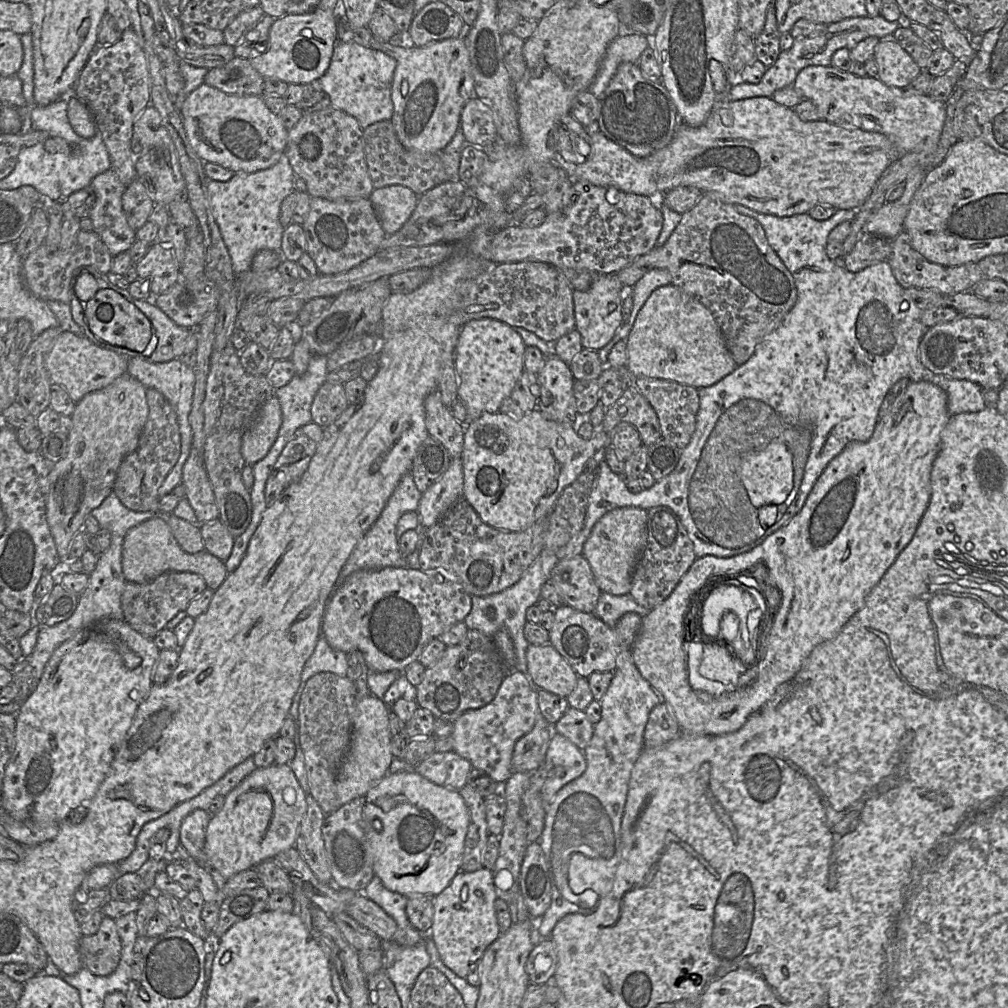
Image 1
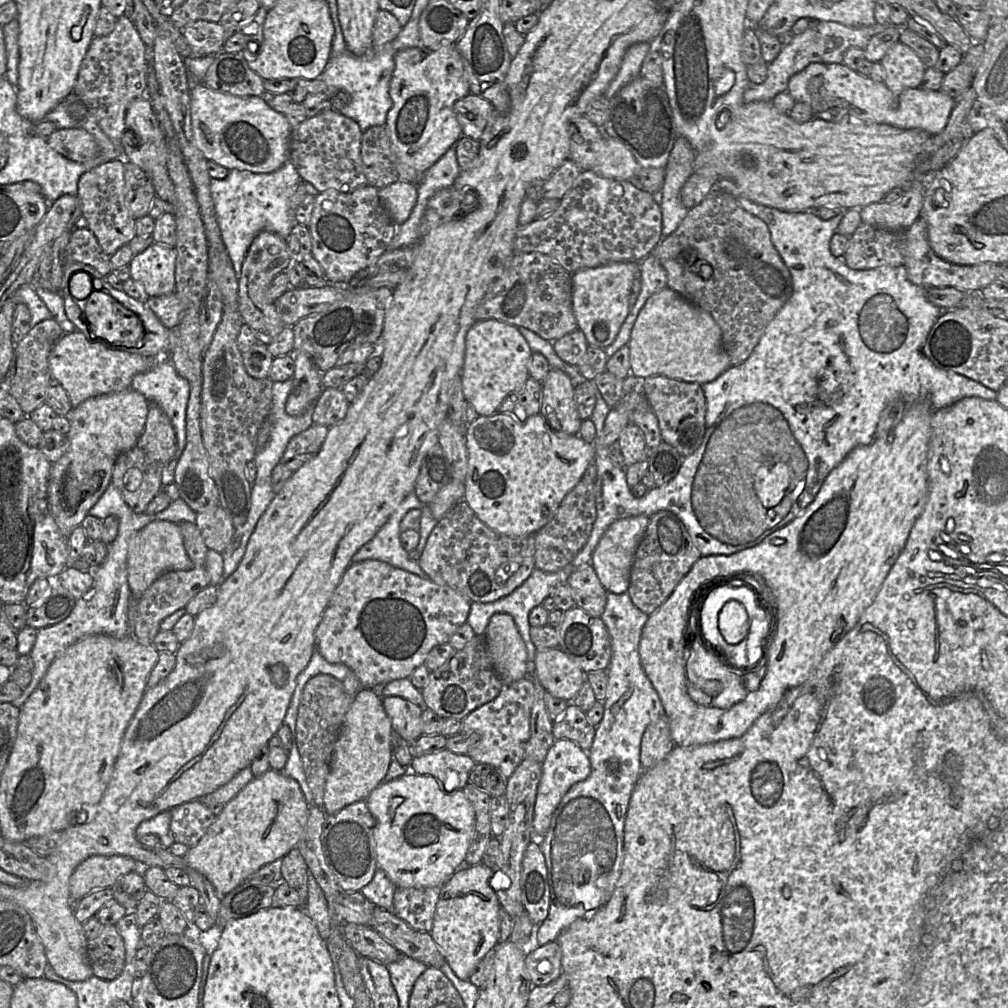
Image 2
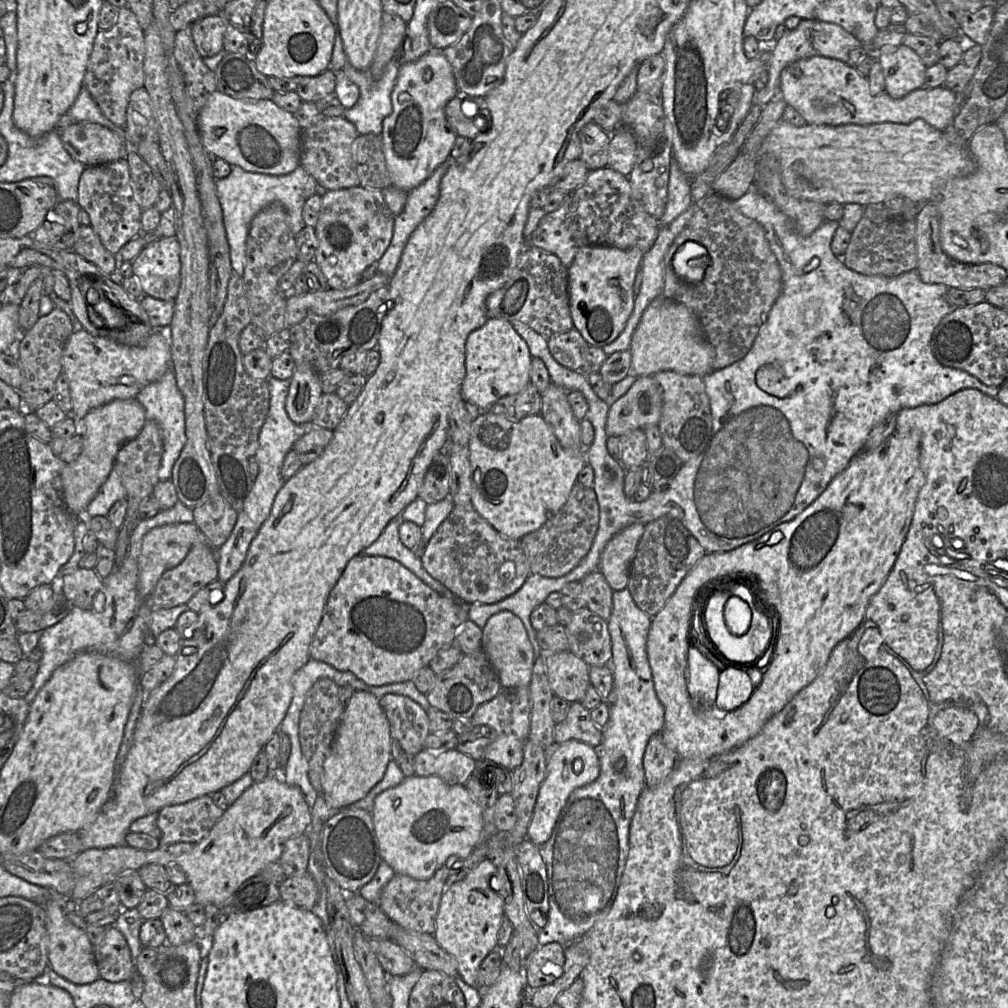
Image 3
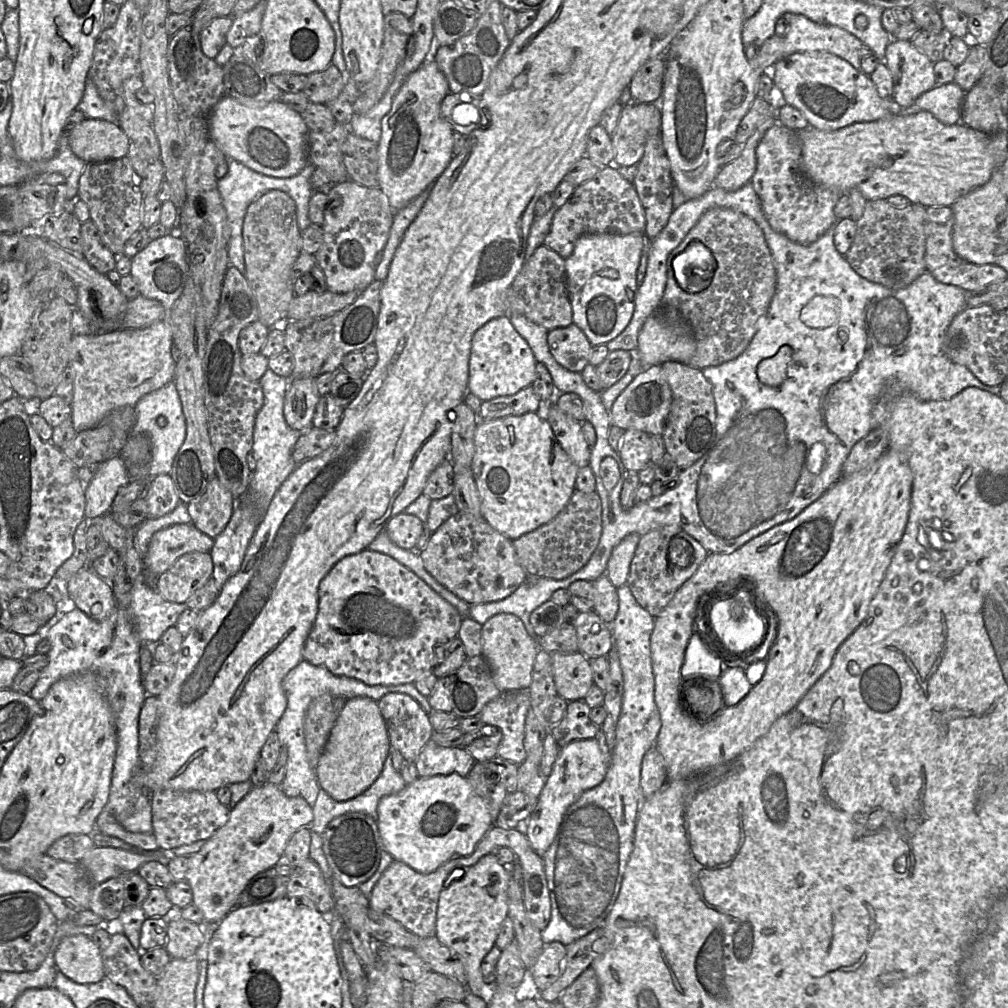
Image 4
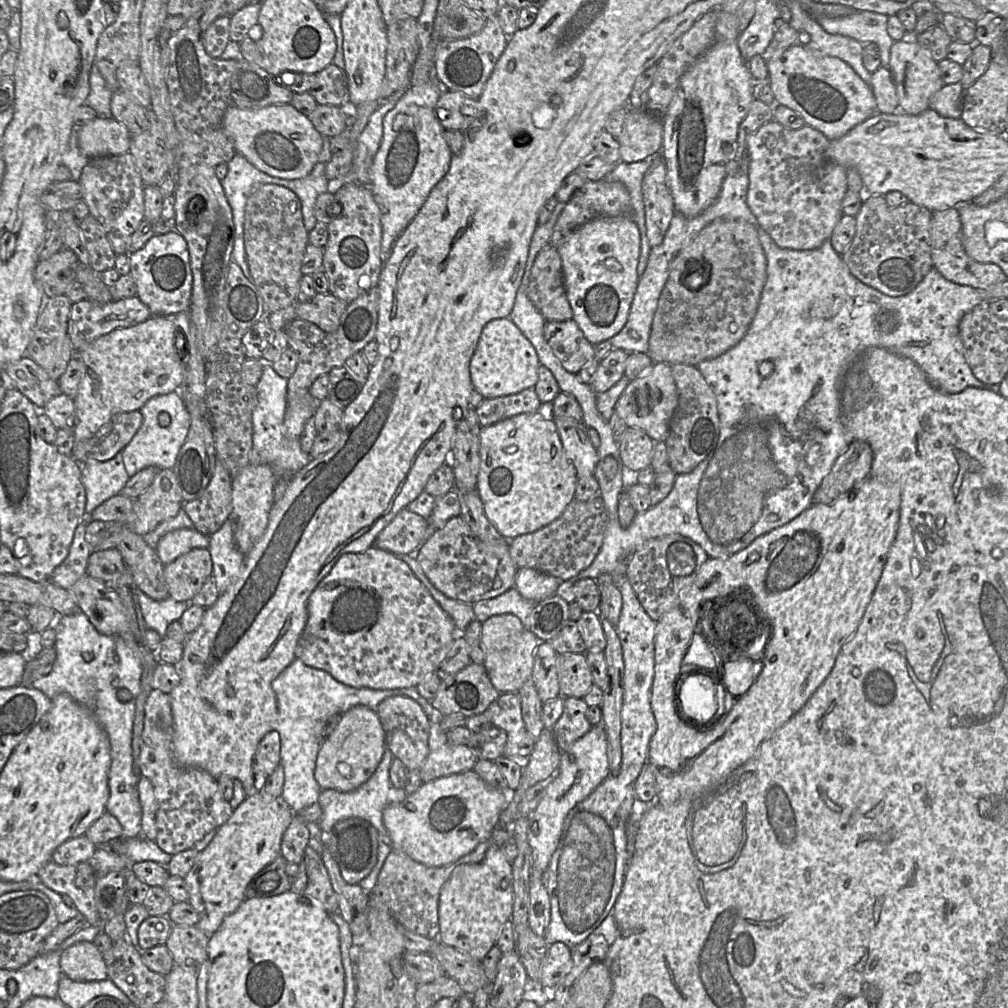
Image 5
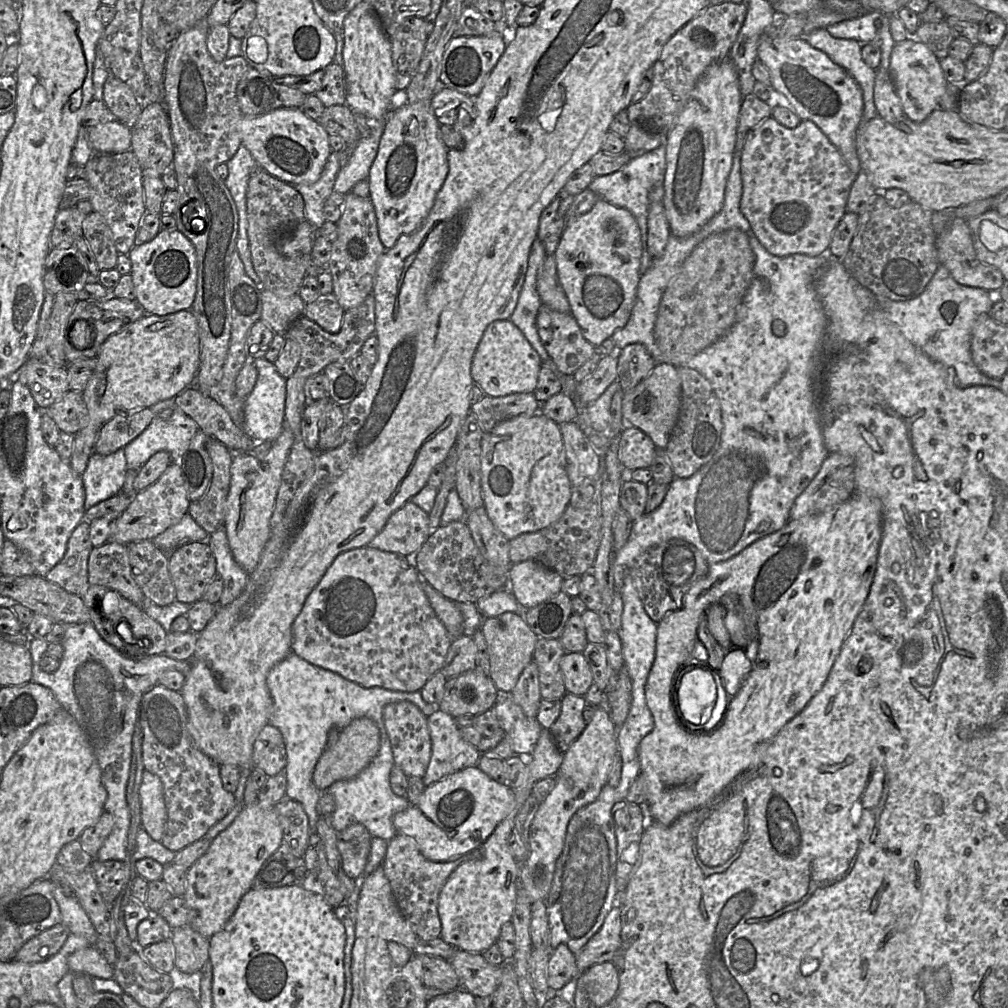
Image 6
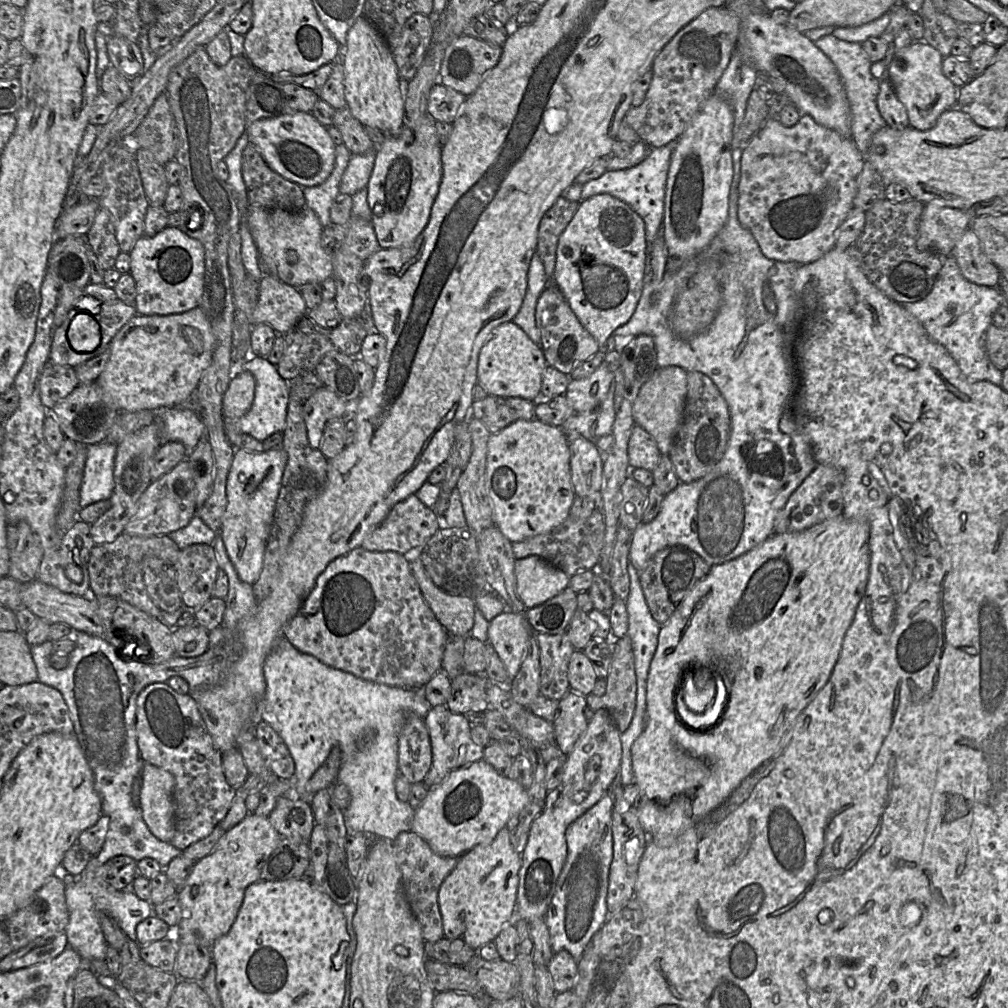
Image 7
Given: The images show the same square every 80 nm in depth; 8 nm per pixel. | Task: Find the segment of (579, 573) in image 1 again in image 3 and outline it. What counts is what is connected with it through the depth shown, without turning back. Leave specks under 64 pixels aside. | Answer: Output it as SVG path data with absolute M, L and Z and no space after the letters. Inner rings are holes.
M600 570L589 573L581 581L584 600L587 608L608 620L613 609L613 592L605 576Z

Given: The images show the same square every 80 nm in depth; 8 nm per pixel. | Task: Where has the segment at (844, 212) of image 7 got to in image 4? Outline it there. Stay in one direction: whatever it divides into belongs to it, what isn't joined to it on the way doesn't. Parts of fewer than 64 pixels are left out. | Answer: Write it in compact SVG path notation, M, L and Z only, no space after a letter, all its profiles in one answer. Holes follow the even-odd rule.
M776 123L766 131L756 148L756 170L750 183L771 227L793 242L810 245L838 221L834 207L841 194L815 183L805 174L799 130Z

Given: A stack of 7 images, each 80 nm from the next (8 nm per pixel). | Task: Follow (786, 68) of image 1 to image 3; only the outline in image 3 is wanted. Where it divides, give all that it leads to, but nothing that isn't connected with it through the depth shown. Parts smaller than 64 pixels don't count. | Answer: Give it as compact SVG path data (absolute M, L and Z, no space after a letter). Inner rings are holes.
M802 19L797 27L787 29L780 39L774 41L774 49L767 58L768 82L763 89L755 91L752 98L754 105L762 107L779 96L781 71L789 64L812 56L824 56L848 63L850 51L863 46L855 36L843 27L811 19Z

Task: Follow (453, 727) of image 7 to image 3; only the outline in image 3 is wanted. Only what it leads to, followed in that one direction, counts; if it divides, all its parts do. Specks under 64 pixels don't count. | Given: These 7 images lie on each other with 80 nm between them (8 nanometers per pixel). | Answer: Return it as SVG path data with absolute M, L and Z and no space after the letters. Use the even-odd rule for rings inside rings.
M422 749L414 756L414 768L417 776L452 778L453 781L458 781L458 784L465 785L475 772L476 761L456 749L444 752Z

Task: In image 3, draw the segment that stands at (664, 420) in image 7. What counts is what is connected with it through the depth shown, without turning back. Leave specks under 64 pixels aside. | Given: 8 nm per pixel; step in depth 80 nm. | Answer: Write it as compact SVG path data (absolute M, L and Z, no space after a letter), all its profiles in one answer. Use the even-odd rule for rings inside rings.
M653 376L637 380L616 402L610 404L606 431L608 436L622 436L649 425L658 425L662 411L660 386Z

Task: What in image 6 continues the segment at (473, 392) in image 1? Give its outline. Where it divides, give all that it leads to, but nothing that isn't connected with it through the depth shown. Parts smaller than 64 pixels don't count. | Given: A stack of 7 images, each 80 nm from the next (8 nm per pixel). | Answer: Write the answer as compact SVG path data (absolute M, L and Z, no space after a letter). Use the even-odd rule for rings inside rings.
M510 319L497 320L490 323L484 332L473 358L471 374L475 384L479 385L486 395L500 397L516 393L534 393L542 366L540 355L522 331Z

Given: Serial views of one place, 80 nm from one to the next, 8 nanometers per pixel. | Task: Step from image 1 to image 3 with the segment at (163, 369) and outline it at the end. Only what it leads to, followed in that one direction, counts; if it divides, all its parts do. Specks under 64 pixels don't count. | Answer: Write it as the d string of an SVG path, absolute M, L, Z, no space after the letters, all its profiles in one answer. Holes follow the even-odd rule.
M168 369L158 380L144 386L135 397L144 407L146 420L154 420L161 432L163 454L158 477L161 481L171 480L172 469L185 443L185 402L176 382L175 373Z

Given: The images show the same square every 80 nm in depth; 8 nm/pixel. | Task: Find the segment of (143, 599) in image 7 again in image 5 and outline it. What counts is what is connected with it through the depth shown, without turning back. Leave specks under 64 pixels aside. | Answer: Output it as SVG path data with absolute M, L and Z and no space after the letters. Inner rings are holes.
M111 548L92 552L88 561L87 574L115 590L119 587L120 577L127 569L120 551Z

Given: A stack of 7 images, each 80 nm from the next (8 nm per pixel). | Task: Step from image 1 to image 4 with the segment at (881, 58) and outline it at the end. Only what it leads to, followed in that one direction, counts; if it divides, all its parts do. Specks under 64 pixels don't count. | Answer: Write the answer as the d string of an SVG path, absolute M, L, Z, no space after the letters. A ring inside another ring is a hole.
M893 39L886 48L884 63L893 80L893 100L901 108L911 106L920 95L936 86L934 63L911 41Z

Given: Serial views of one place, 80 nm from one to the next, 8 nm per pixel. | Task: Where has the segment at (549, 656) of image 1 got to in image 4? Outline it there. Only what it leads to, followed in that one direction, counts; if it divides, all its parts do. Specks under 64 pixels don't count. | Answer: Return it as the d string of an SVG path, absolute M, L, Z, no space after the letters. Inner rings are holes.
M552 652L551 655L558 696L567 702L583 701L594 685L589 659L581 652Z

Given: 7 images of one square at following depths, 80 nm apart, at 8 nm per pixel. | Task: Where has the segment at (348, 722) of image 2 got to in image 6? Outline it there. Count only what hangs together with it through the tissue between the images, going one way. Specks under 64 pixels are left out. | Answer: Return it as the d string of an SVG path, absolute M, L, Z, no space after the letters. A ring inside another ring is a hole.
M367 717L352 720L341 729L338 737L338 741L333 746L325 748L313 771L312 781L321 792L327 790L336 781L357 776L379 751L379 729L376 723Z

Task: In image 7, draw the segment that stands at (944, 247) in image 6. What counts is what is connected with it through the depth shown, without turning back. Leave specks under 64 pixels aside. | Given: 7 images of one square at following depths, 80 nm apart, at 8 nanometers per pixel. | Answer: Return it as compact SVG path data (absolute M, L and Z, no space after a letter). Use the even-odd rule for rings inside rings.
M971 227L963 233L954 246L950 256L955 258L962 275L968 281L992 288L998 286L1000 271L984 253L981 242L975 232L972 231Z

